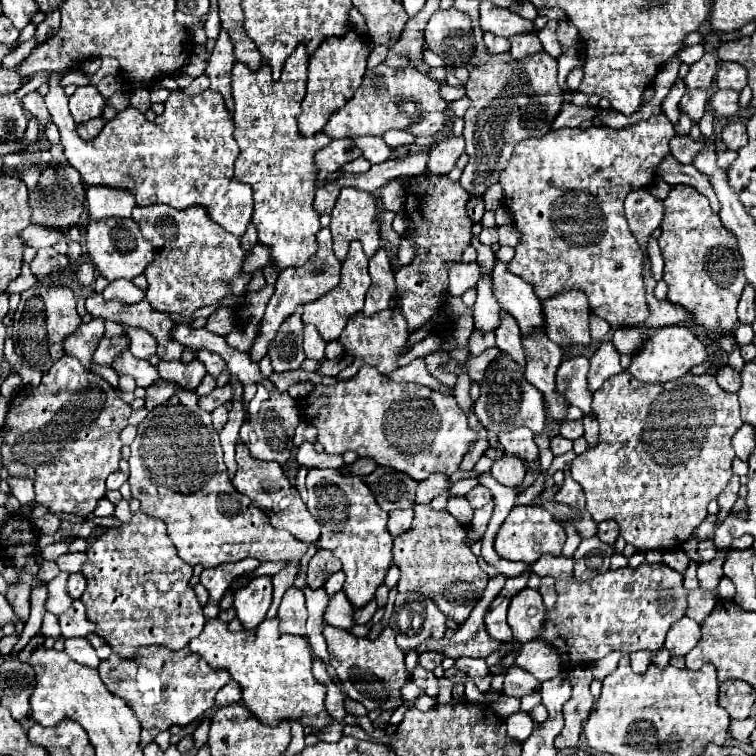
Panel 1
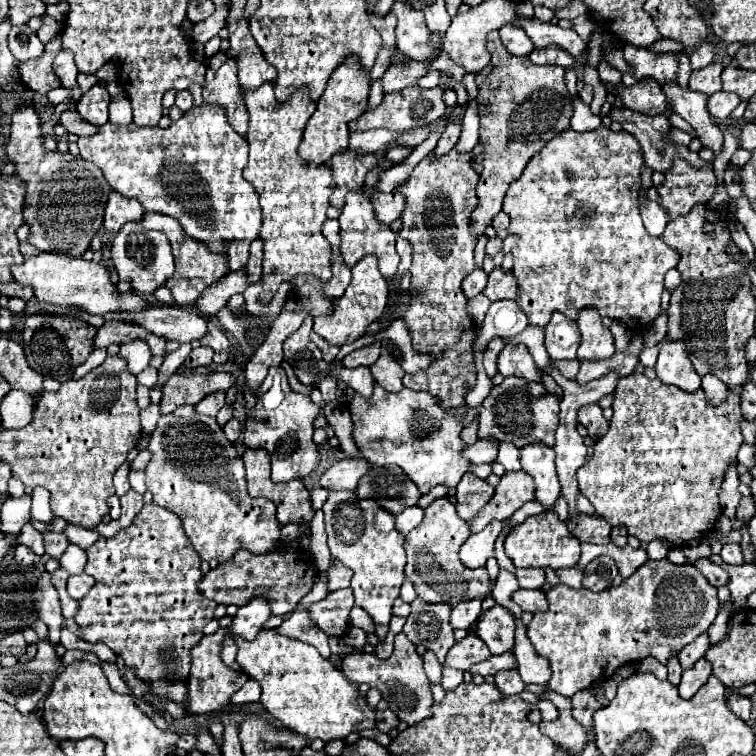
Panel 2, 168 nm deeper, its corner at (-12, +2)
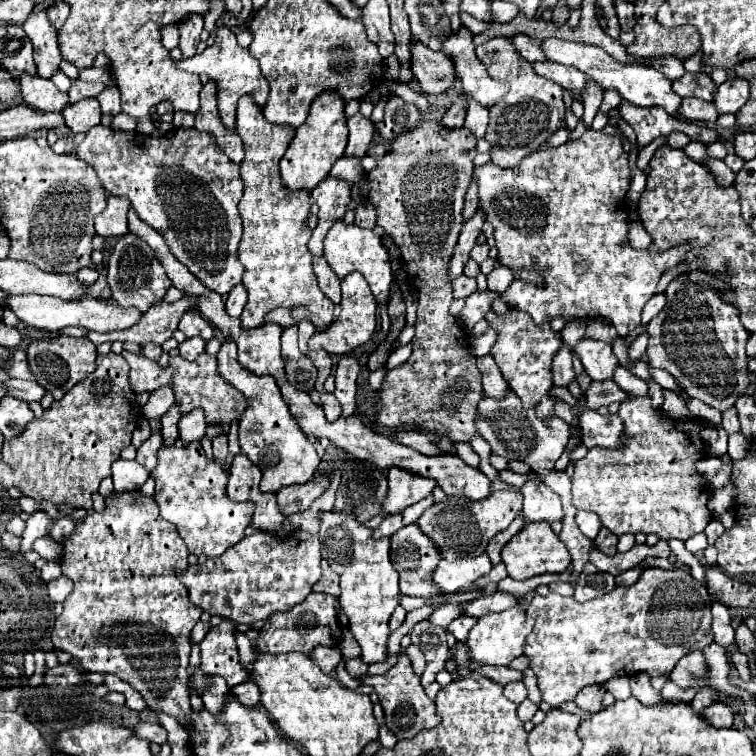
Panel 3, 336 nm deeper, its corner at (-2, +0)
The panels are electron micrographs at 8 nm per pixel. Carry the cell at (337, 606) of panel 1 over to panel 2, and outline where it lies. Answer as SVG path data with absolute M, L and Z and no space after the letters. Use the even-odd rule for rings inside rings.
M336 590L330 592L322 602L310 606L310 618L316 622L320 630L330 636L340 636L348 628L348 614L354 606L352 590Z

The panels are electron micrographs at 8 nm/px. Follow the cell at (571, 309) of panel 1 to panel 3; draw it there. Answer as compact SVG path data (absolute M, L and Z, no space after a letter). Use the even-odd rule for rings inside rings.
M592 338L578 342L574 354L582 360L582 366L592 380L610 380L614 370L620 366L618 358L612 352L612 346L606 342L596 342Z

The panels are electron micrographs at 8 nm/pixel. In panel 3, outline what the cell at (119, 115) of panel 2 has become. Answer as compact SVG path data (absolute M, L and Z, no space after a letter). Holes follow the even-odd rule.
M120 112L120 114L114 116L112 128L114 128L114 130L136 130L136 122L134 122L130 116L126 116L124 112Z

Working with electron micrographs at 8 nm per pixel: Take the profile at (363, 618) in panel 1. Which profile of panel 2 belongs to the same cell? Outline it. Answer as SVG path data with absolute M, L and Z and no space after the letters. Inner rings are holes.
M354 606L352 608L352 612L350 612L350 624L352 626L358 626L358 628L362 628L364 632L368 632L368 634L372 634L374 632L374 620L368 616L368 612L364 612L360 606Z

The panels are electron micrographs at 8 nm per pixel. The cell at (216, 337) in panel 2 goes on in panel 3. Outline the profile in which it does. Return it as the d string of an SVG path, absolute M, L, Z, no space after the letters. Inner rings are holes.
M190 310L182 316L180 326L178 326L188 338L192 336L202 336L204 340L210 340L214 336L214 328L210 326L210 322L206 318L202 318L202 314L198 314L196 310Z

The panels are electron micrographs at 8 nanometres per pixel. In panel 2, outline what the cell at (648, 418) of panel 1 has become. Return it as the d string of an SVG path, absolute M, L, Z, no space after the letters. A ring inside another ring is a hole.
M630 374L630 376L624 376L618 380L616 384L616 390L614 390L614 404L612 404L612 410L614 410L614 416L610 420L610 428L608 432L596 440L594 444L594 454L586 460L584 466L578 468L576 476L578 476L578 484L580 484L580 490L582 494L592 502L592 506L596 508L596 514L604 516L612 526L616 524L624 524L628 528L628 534L630 536L636 536L640 542L652 542L652 540L666 540L668 544L672 546L684 546L686 542L692 542L696 538L704 538L710 530L714 530L714 524L716 520L720 518L722 510L720 510L720 502L718 502L718 492L720 492L720 486L724 482L724 474L726 470L736 464L736 454L738 454L738 448L742 444L742 434L740 434L740 422L744 420L742 412L740 412L740 396L736 390L728 390L728 396L722 404L714 406L706 400L704 396L704 388L698 388L696 392L682 392L680 388L676 386L666 386L662 384L658 378L656 380L650 380L646 378L644 374Z

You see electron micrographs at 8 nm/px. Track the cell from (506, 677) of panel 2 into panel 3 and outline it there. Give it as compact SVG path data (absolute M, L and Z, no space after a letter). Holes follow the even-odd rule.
M510 682L504 686L504 696L508 700L512 700L514 704L522 704L526 700L528 692L526 692L526 686L522 682Z

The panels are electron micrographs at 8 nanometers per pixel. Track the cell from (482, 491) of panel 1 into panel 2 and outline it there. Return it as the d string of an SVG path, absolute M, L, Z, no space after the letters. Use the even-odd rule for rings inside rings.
M524 470L506 472L498 486L494 488L492 498L488 504L480 510L480 514L468 522L472 532L480 532L488 522L492 520L506 520L510 518L522 504L534 500L534 484L532 476L528 476Z

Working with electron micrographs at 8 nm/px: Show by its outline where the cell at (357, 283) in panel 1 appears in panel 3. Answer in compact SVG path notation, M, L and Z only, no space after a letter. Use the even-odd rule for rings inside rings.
M352 272L342 280L342 302L340 302L340 316L332 322L332 326L326 332L314 332L314 336L308 340L310 350L326 350L328 354L350 354L354 348L366 344L374 330L376 330L376 300L370 294L370 286L366 286L366 280L362 274Z

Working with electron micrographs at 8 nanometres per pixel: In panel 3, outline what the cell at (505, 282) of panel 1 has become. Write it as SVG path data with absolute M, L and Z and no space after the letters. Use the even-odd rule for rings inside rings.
M562 346L562 350L554 356L552 374L554 374L554 384L562 388L568 388L568 384L576 378L572 368L572 352L566 346Z

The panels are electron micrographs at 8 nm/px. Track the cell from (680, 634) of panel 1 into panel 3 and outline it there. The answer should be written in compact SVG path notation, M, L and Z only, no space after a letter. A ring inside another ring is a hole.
M690 652L670 672L670 680L680 688L708 688L708 664L702 652Z

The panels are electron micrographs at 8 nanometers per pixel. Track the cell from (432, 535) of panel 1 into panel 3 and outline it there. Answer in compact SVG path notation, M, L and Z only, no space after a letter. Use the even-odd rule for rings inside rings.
M416 524L404 526L390 536L390 560L396 572L400 574L400 592L404 596L432 598L438 594L436 586L432 586L432 572L434 572L434 566L440 562L440 554L438 554L438 548L430 542L426 534L420 532Z

